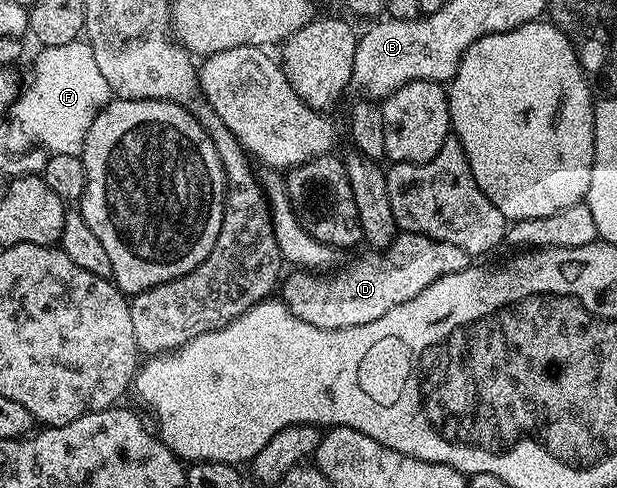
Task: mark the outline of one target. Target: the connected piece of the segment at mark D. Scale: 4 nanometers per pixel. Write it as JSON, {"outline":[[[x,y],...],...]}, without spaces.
{"outline":[[[398,233],[393,243],[384,252],[368,252],[361,254],[354,262],[346,264],[342,270],[334,269],[332,272],[293,272],[289,279],[284,279],[280,287],[280,297],[289,311],[307,324],[315,324],[324,330],[334,330],[344,326],[362,326],[371,324],[371,320],[379,320],[379,316],[387,316],[391,308],[399,308],[407,300],[419,296],[423,288],[435,284],[443,276],[451,272],[466,270],[471,264],[471,256],[463,252],[463,248],[455,248],[455,244],[447,244],[443,240],[429,238],[425,234]]]}

